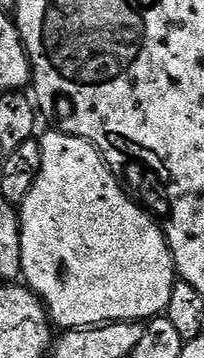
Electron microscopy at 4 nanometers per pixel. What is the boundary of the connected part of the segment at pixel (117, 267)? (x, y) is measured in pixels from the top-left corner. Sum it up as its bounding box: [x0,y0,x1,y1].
[19,130,177,330]

